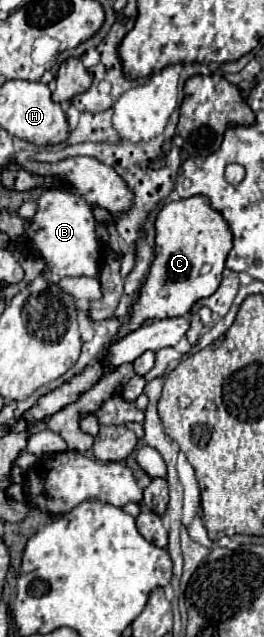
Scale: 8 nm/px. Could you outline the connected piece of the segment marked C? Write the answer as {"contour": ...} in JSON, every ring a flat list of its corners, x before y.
{"contour":[[195,195,169,201,159,211,155,229,155,243,159,245,159,253,149,269,145,283,141,285,137,301,131,307,131,321,121,327,121,331,115,335,115,341,141,327,143,321,187,315,195,301,213,295,221,283,221,273,225,269,225,259,231,251,233,239,229,235,227,223,221,219,221,215,217,215,217,211,209,207,205,197]]}

